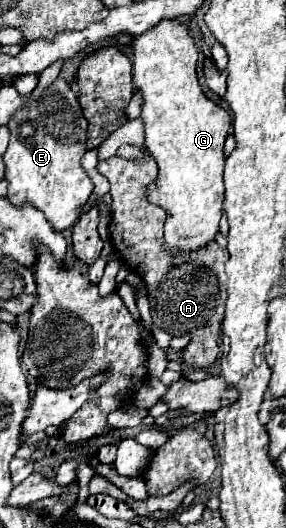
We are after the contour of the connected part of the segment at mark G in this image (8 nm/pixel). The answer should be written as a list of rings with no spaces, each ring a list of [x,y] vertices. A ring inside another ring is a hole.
[[[166,19],[154,29],[134,39],[132,73],[134,73],[134,89],[140,89],[144,95],[144,109],[142,109],[144,131],[146,131],[144,145],[158,163],[158,181],[150,189],[150,201],[158,203],[168,215],[164,225],[166,247],[180,251],[198,251],[208,247],[216,239],[218,223],[223,214],[223,171],[226,161],[224,141],[232,125],[228,111],[204,95],[196,75],[196,61],[198,61],[198,47],[188,27],[182,25],[178,19]]]

